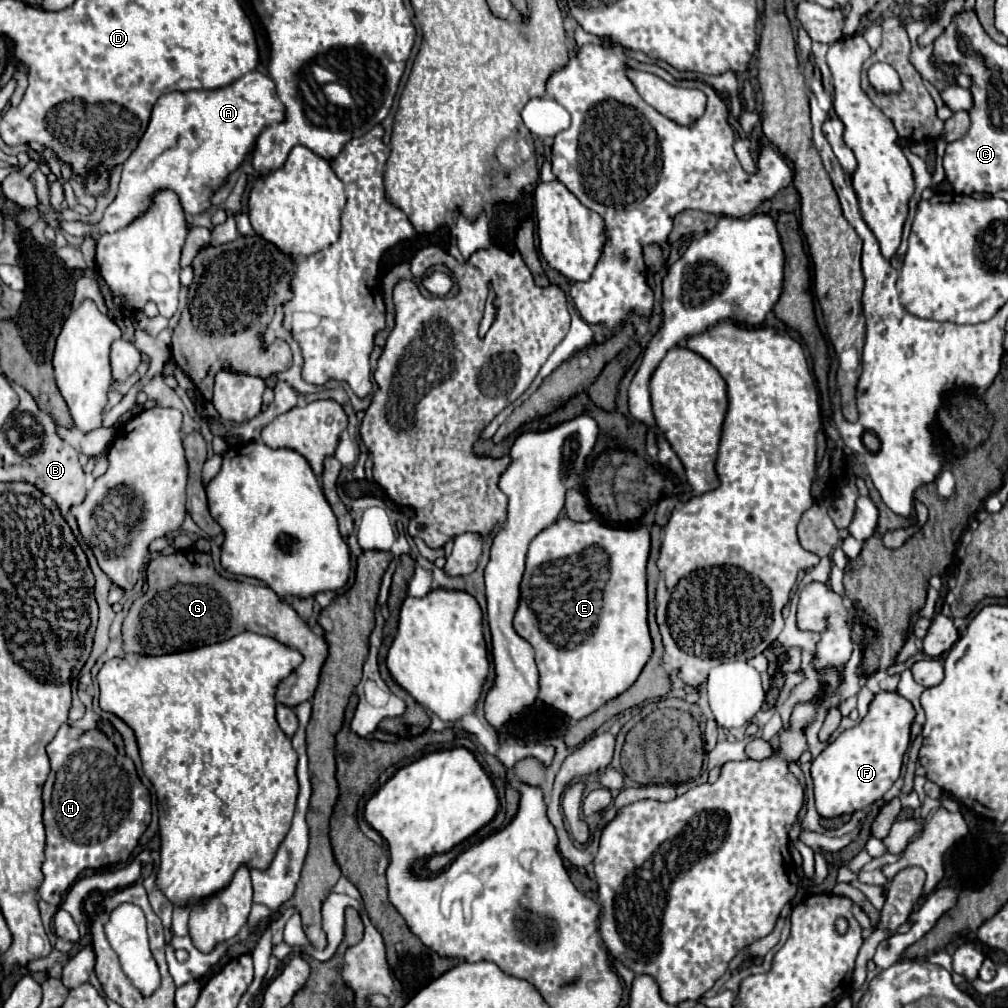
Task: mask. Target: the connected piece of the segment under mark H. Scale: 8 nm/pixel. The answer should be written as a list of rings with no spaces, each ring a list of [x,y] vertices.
[[[63,724],[47,746],[47,756],[51,762],[51,774],[43,786],[47,844],[41,866],[43,882],[37,894],[45,902],[59,906],[63,892],[69,890],[83,870],[99,870],[125,862],[131,856],[151,822],[151,804],[149,790],[141,784],[133,760],[119,756],[101,730],[69,738],[67,724]]]

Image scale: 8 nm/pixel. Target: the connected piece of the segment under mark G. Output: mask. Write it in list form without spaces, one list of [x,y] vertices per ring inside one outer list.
[[[181,550],[169,556],[159,554],[153,558],[147,566],[147,592],[139,598],[129,608],[129,614],[123,622],[123,648],[125,654],[167,654],[167,652],[181,652],[187,648],[199,648],[203,644],[217,644],[223,642],[235,634],[241,632],[255,632],[263,634],[269,638],[275,638],[277,642],[285,644],[291,650],[299,650],[303,654],[303,664],[295,668],[285,680],[279,682],[275,698],[277,702],[285,706],[297,706],[303,700],[311,700],[313,692],[319,682],[319,672],[321,666],[327,658],[327,642],[323,636],[315,634],[303,618],[291,608],[289,602],[281,600],[279,594],[275,594],[269,586],[255,586],[247,582],[237,582],[237,580],[227,580],[217,574],[215,564],[211,554],[203,552],[193,552],[193,550]]]

